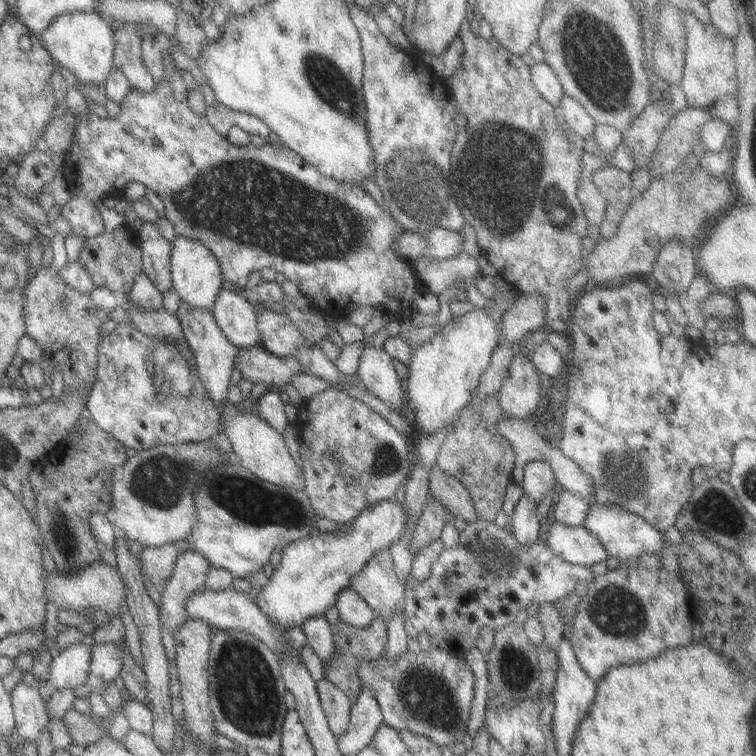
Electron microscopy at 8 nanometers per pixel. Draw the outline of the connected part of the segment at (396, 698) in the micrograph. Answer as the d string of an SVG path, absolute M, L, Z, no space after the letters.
M431 648L430 651L422 651L414 654L408 652L398 657L398 661L388 661L382 656L376 661L361 663L358 665L358 678L363 688L374 692L374 700L378 702L383 722L398 730L407 730L425 736L434 741L438 746L452 746L462 742L467 732L466 724L470 720L472 702L474 700L474 675L468 669L468 665L454 654L444 649Z

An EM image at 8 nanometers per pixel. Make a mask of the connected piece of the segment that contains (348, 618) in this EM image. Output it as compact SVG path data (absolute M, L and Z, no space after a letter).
M352 588L343 590L334 604L339 620L350 629L367 627L376 617L370 605Z

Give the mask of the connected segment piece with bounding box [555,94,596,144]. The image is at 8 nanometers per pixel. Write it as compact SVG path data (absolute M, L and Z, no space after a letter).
M563 94L561 103L555 108L556 112L564 115L570 135L578 142L593 136L596 122L584 110L584 107L577 100Z

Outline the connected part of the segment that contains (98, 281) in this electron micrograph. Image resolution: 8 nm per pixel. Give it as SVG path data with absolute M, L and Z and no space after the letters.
M127 225L86 239L77 260L88 271L95 287L110 290L122 303L124 295L131 292L136 277L143 272L140 246L126 229Z

